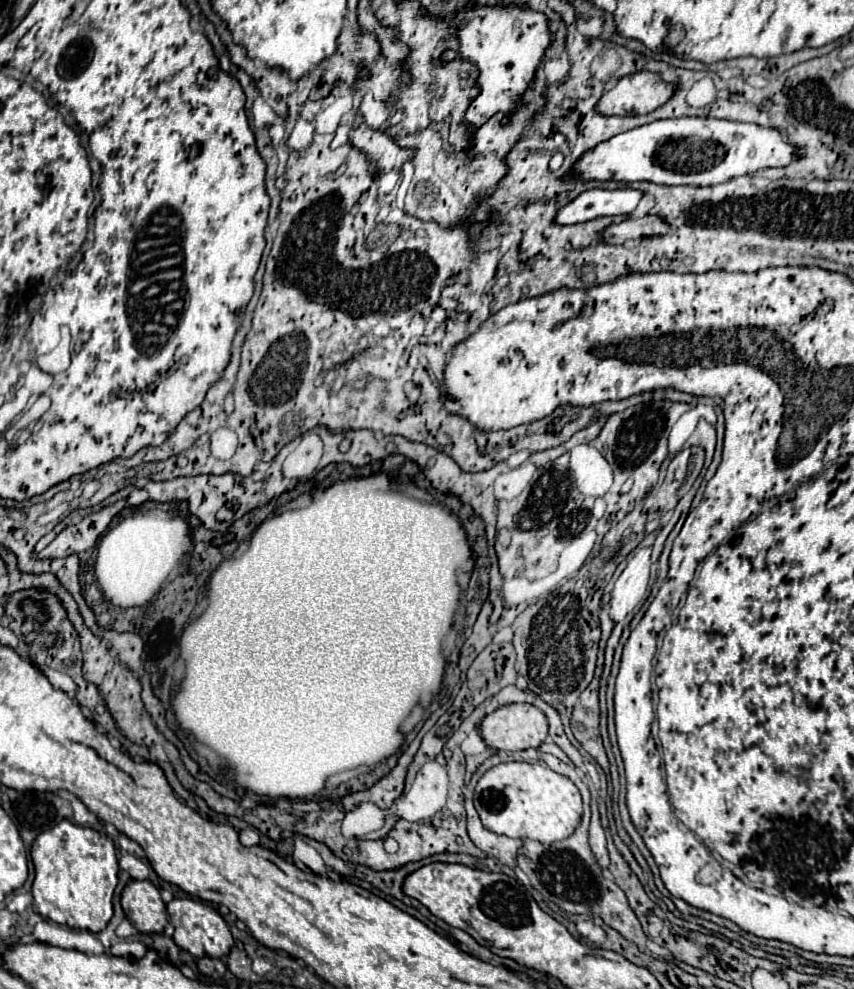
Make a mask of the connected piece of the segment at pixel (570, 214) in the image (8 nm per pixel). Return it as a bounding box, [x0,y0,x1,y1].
[554,188,644,224]

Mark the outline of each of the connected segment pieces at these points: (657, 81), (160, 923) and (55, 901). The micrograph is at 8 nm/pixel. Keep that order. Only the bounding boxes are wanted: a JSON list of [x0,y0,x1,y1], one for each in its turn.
[[596,72,676,116],[122,880,168,932],[30,820,118,934]]

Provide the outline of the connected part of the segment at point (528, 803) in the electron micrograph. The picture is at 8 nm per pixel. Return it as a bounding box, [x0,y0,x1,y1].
[474,762,582,844]

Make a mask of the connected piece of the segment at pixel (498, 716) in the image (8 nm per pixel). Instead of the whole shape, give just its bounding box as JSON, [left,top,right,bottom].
[480,704,548,752]

